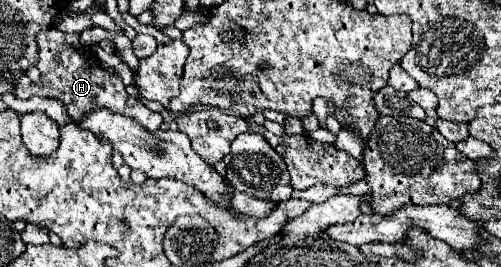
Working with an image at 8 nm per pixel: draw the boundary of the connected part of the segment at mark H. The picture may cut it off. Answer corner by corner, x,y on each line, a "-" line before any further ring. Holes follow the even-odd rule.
49,27
47,31
39,33
37,45
39,45
39,63
37,63
37,67
41,71
43,85
37,85
37,87
33,85
33,87
29,87
27,93
25,91
19,93
19,89
17,89
17,95
21,99
29,99
33,95
61,99
61,103
65,103
65,109
69,111
69,117
73,121
81,119
81,115
87,115
89,111
105,107
113,113
137,119
149,131
159,129
159,125
163,123
161,113
151,113
137,97
131,97
127,93
123,81
117,75
109,75
97,65
97,59
93,59
95,53
91,49
85,49
79,43
79,33
65,35
63,31
59,31
55,27
-
79,53
85,53
85,57
79,57

